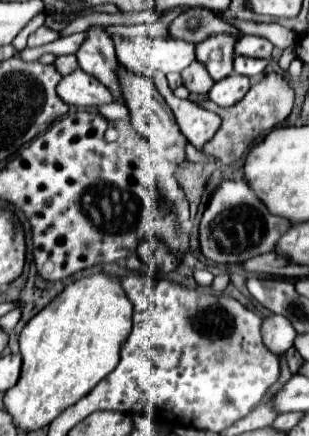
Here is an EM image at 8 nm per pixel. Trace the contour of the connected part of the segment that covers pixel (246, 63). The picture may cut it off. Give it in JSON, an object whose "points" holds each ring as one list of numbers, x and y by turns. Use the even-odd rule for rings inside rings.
{"points":[[235,57,235,61,233,61,235,73,251,77,251,79,257,79,259,75,263,75,265,69,267,69,267,65,269,65,269,61,251,59,251,57]]}

